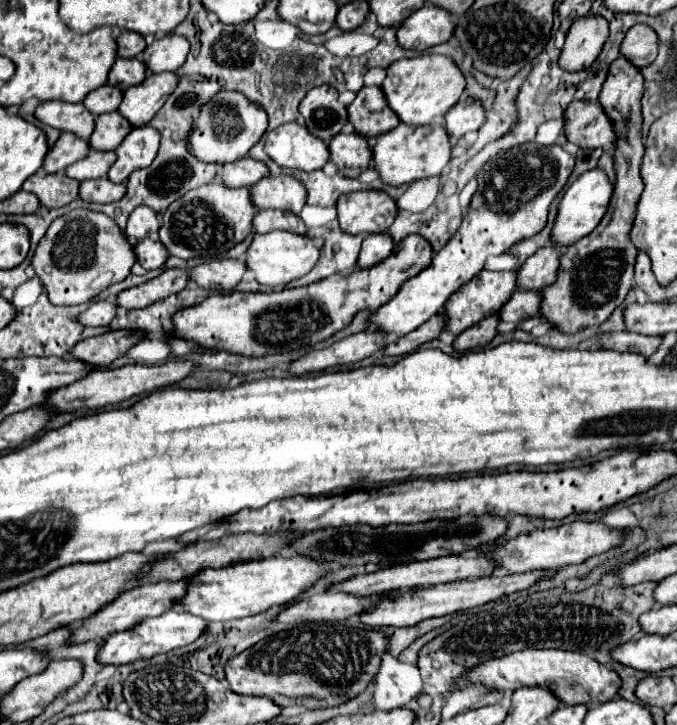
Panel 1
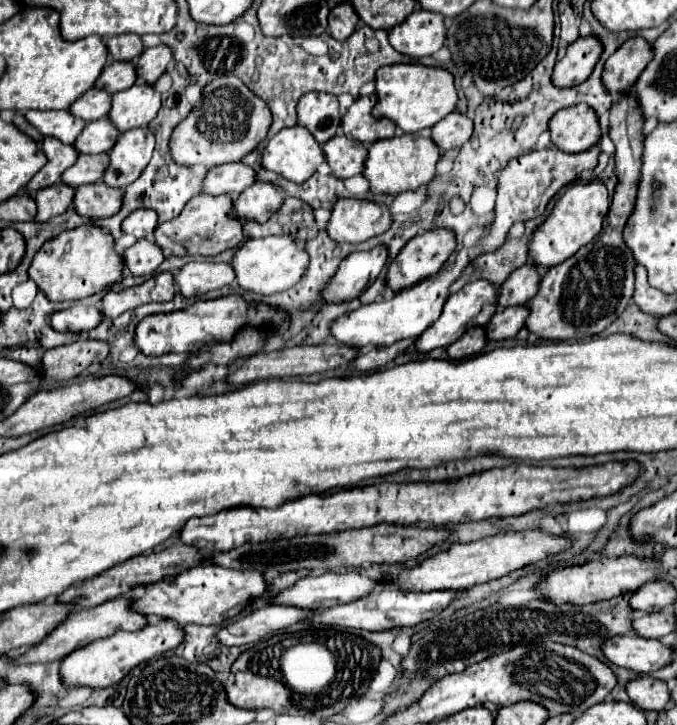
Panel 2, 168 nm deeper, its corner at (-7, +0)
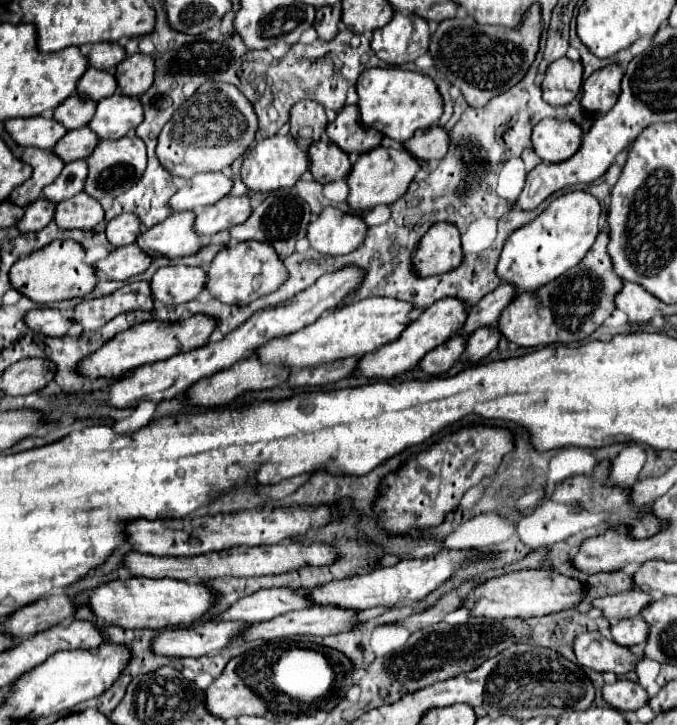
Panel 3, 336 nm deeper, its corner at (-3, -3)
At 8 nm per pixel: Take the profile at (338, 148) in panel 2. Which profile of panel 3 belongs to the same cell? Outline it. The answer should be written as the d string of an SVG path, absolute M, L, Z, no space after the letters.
M325 135L317 143L311 143L311 147L307 149L307 155L311 161L309 171L313 179L323 185L345 179L351 171L347 153L343 155L343 151L335 143L331 143Z

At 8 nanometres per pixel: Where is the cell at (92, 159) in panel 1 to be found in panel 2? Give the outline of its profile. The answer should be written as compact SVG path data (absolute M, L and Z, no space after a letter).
M81 154L79 160L69 170L63 172L63 182L69 184L71 188L77 188L83 184L93 184L107 170L107 160L109 160L107 154L99 154L99 156Z

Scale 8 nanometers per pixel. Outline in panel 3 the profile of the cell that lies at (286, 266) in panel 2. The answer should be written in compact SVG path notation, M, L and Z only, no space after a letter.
M243 241L233 247L223 247L207 269L207 283L205 289L227 305L247 305L255 299L273 293L287 281L287 269L279 255L271 251L271 245L259 241Z

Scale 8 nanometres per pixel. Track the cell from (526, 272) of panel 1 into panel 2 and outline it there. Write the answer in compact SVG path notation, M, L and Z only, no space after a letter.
M531 262L511 272L511 276L501 284L499 306L507 308L507 306L517 306L517 304L527 304L527 300L531 300L531 296L535 296L535 292L539 290L541 276L543 272L535 268L535 264Z

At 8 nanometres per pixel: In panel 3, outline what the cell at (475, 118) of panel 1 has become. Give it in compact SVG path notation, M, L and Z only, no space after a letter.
M433 125L429 129L417 131L411 141L403 143L403 149L411 151L411 155L415 155L419 161L439 161L449 149L449 133L443 127Z

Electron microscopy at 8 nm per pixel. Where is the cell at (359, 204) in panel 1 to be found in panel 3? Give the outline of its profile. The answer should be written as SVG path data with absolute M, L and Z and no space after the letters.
M325 207L317 219L307 227L307 239L311 247L323 255L347 255L355 251L367 233L367 225L361 217L341 213L335 207Z

